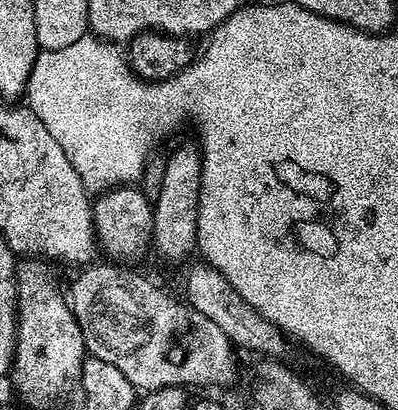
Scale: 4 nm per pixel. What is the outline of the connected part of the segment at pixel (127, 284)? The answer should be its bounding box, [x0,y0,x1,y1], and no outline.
[68,261,238,393]

